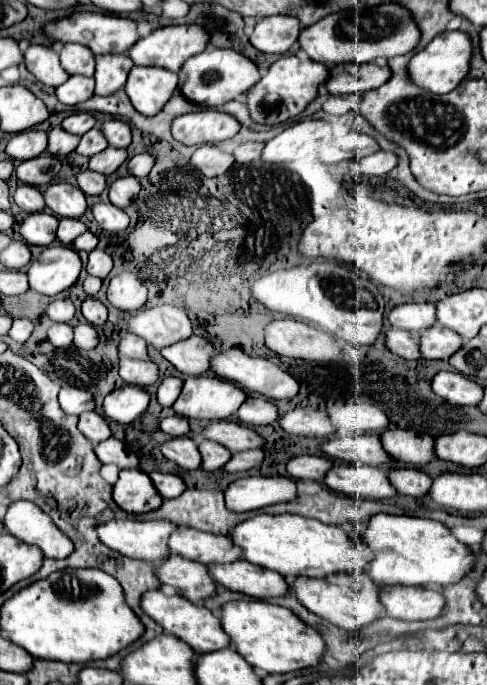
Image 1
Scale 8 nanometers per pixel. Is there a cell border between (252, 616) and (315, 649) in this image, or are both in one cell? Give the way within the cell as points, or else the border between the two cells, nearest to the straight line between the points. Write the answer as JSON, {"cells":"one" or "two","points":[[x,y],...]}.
{"cells":"one","points":[[285,627]]}

